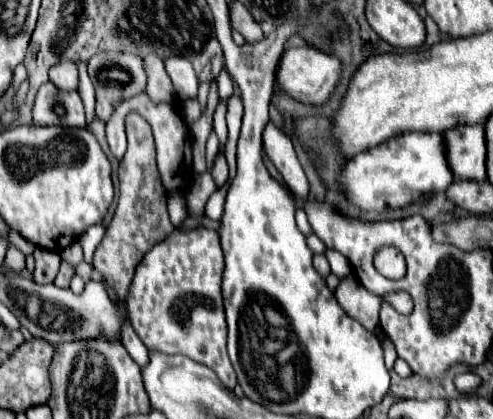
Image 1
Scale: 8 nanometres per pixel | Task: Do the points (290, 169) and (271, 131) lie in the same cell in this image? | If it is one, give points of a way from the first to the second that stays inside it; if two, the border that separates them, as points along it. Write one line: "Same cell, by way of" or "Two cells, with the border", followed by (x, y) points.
Same cell, by way of (279, 150)

